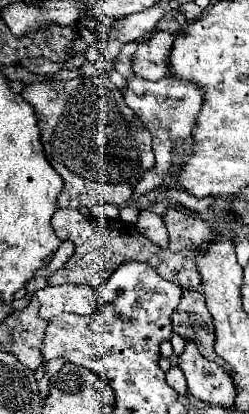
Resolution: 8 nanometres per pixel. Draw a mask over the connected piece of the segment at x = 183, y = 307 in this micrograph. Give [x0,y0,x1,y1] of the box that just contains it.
[172,289,230,373]

